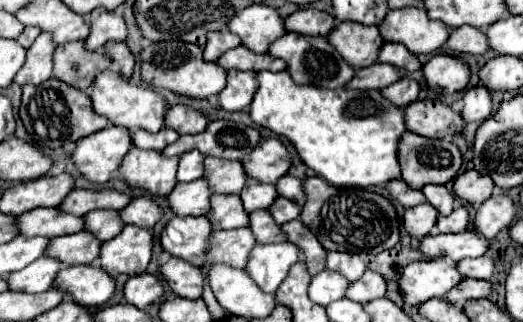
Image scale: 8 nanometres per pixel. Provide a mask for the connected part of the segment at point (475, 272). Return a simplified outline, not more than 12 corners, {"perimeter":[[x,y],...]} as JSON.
{"perimeter":[[490,256],[468,258],[456,264],[466,278],[492,280]]}

